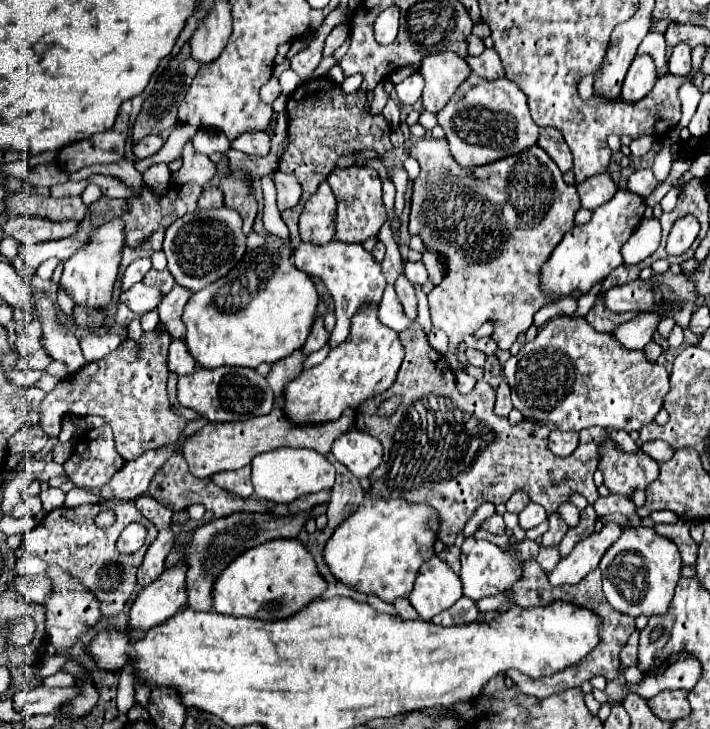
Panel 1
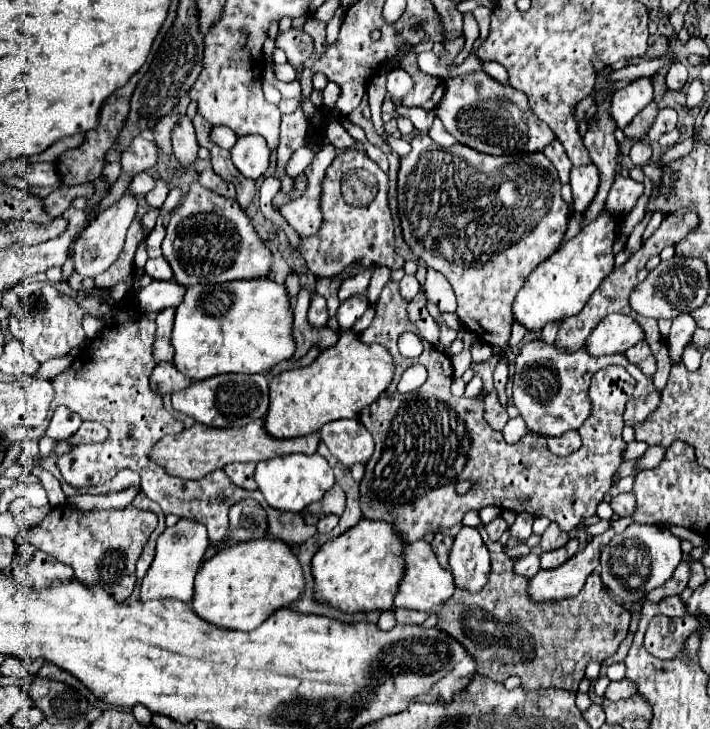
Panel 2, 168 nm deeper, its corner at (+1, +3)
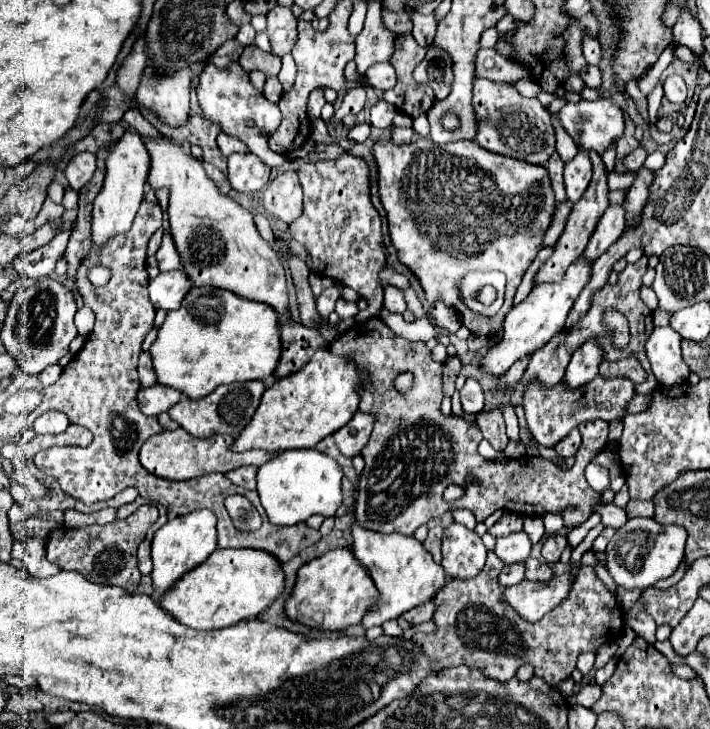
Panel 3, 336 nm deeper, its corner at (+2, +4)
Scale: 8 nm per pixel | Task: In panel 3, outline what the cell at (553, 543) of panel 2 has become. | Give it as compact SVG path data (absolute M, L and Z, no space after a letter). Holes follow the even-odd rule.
M552 534L552 536L548 536L544 540L544 544L542 544L542 556L544 556L544 560L548 564L556 564L560 560L560 554L564 552L566 544L568 542L566 542L564 534Z

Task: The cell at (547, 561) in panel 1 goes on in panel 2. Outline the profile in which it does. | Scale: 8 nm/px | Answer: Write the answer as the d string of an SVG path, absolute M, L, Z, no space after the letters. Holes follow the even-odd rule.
M529 553L529 555L521 557L521 559L517 559L517 563L515 563L515 571L517 571L519 575L533 577L533 575L539 571L539 555Z

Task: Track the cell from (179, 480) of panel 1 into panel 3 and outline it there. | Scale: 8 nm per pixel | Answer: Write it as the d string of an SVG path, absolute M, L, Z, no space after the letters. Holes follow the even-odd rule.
M144 200L134 218L134 224L128 232L118 234L106 242L106 246L98 254L90 254L82 260L76 272L76 290L84 300L84 306L92 308L96 314L96 326L92 334L86 338L82 350L72 358L72 362L62 370L62 376L56 384L44 390L42 404L34 410L34 416L40 416L48 410L58 410L68 416L70 424L80 424L92 430L94 440L85 448L77 446L54 446L41 450L34 456L34 464L46 476L58 480L64 494L84 502L96 504L114 498L118 492L128 486L136 488L138 494L150 502L158 502L166 506L166 510L174 514L190 514L194 510L208 508L218 518L218 546L220 548L254 548L272 554L278 562L288 562L304 548L320 542L320 532L308 528L304 522L298 526L270 526L266 516L262 518L262 528L258 532L240 532L234 528L226 508L224 498L232 494L248 496L256 510L262 514L262 504L256 492L242 490L234 486L224 474L206 474L196 480L186 482L170 482L142 470L138 462L138 450L152 434L162 432L158 418L142 416L136 394L140 390L138 382L138 356L140 346L146 334L154 324L154 306L148 300L148 272L146 272L146 250L150 236L162 226L164 214L158 202ZM100 264L112 270L112 278L106 286L94 288L86 272L90 266Z

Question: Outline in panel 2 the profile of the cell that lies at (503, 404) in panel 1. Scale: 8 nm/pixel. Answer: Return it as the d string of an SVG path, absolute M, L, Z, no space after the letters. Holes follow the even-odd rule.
M491 391L485 399L485 419L487 423L493 427L493 429L503 429L509 415L507 415L507 409L499 403L499 397L497 397L497 391Z

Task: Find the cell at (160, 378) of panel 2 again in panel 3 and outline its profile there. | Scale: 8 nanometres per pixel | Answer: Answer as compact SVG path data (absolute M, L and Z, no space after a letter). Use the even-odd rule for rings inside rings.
M158 384L152 388L142 388L138 392L140 410L146 416L158 416L162 412L168 412L180 400L182 394L178 394L178 390L170 390L168 386L158 386Z

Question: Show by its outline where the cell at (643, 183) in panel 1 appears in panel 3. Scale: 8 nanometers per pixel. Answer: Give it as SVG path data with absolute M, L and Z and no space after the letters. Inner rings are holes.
M608 206L606 214L600 218L588 246L584 258L594 262L602 252L606 252L624 232L624 206Z

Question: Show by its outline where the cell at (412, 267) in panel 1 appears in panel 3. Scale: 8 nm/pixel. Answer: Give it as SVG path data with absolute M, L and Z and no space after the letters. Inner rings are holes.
M386 286L384 288L384 308L388 312L398 312L402 314L406 310L406 302L402 296L402 290L394 288L394 286Z

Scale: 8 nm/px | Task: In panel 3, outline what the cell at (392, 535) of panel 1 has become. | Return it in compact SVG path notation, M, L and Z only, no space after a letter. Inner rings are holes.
M336 548L298 570L294 590L284 604L284 614L292 622L300 622L314 630L340 632L348 626L360 624L362 614L366 614L376 600L378 590L374 590L374 582L370 582L362 564L350 554L350 548Z

